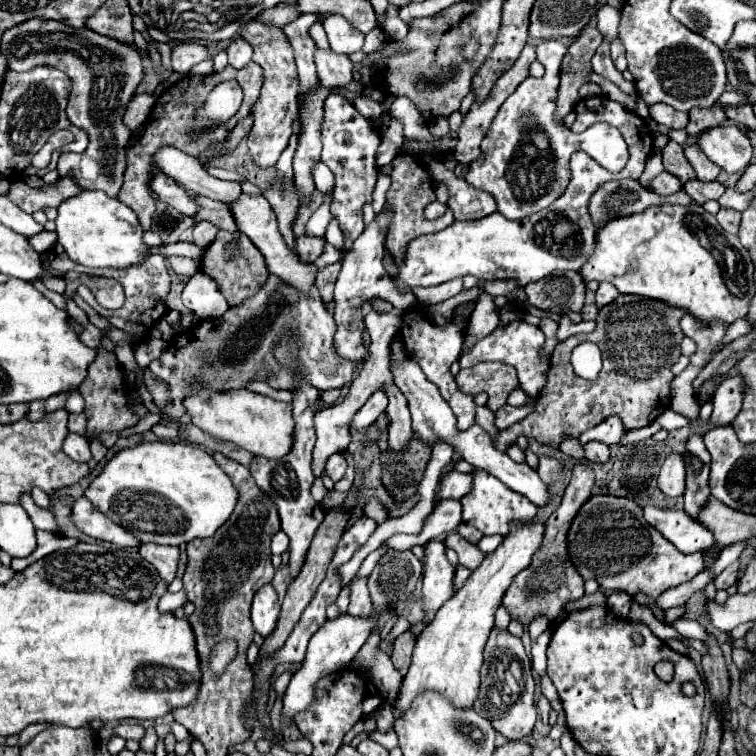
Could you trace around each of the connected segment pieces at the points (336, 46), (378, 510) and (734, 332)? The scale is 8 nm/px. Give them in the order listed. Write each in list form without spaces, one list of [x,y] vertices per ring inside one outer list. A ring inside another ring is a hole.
[[[328,14],[324,20],[324,30],[328,34],[330,48],[338,54],[352,54],[362,50],[364,46],[364,34],[348,22],[342,14]]]
[[[372,496],[372,498],[364,504],[364,516],[376,520],[378,524],[386,522],[386,518],[388,518],[388,516],[386,516],[386,508],[382,506],[382,502],[380,502],[376,496]]]
[[[746,316],[740,318],[740,320],[736,320],[736,322],[728,328],[728,336],[724,338],[724,344],[728,344],[728,342],[732,342],[732,340],[744,336],[744,334],[748,334],[750,328],[752,328],[752,324],[748,324],[748,318],[746,318]]]

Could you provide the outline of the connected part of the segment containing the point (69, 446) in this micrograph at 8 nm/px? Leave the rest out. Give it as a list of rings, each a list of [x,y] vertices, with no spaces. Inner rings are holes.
[[[70,432],[62,444],[62,450],[64,454],[68,454],[72,460],[76,462],[88,462],[92,456],[90,456],[90,448],[88,448],[88,440],[80,434],[74,434]]]

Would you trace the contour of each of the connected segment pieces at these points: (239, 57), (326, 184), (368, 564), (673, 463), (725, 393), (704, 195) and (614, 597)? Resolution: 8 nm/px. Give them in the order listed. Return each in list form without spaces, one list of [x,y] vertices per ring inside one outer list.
[[[238,38],[238,40],[230,42],[230,46],[226,48],[226,54],[228,54],[228,64],[232,68],[240,70],[252,60],[252,46],[246,40]]]
[[[316,162],[316,164],[314,164],[314,168],[312,168],[312,178],[314,178],[316,188],[318,188],[322,194],[332,194],[332,190],[334,190],[334,176],[332,176],[332,172],[326,168],[324,162]]]
[[[380,550],[378,552],[371,552],[362,562],[354,579],[368,577],[374,569],[374,566],[378,563],[378,558],[380,558]]]
[[[670,454],[664,460],[658,474],[658,488],[668,498],[680,498],[684,494],[684,462],[680,454]]]
[[[728,378],[724,384],[716,390],[714,398],[714,412],[710,416],[712,426],[728,426],[736,418],[736,414],[742,408],[742,388],[740,378]]]
[[[688,180],[684,184],[684,190],[688,192],[688,196],[698,202],[704,204],[708,200],[718,200],[724,194],[724,186],[720,182],[700,182],[700,180]]]
[[[612,592],[608,596],[608,608],[622,620],[628,616],[630,604],[632,604],[632,598],[628,594],[624,594],[624,592]]]

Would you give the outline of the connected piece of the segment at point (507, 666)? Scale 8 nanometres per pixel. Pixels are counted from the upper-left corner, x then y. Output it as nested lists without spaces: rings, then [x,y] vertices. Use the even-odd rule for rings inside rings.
[[[494,628],[484,648],[484,664],[480,676],[482,686],[474,710],[480,716],[488,718],[492,726],[508,740],[520,740],[530,734],[538,716],[538,706],[534,700],[534,678],[530,670],[530,658],[526,656],[520,638]]]

